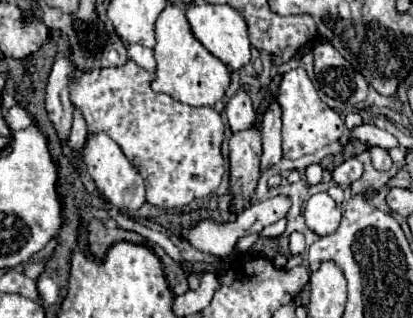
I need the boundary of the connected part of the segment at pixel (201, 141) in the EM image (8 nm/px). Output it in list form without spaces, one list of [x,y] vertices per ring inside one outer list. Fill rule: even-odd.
[[[128,60],[118,68],[96,68],[84,72],[76,82],[70,82],[70,100],[82,112],[88,122],[88,134],[106,132],[122,152],[134,160],[138,172],[146,180],[146,200],[158,208],[182,208],[196,198],[210,196],[220,186],[224,174],[224,160],[220,154],[220,144],[224,140],[224,124],[216,110],[194,108],[174,100],[168,94],[152,92],[150,80],[152,72],[140,68],[136,62]]]

